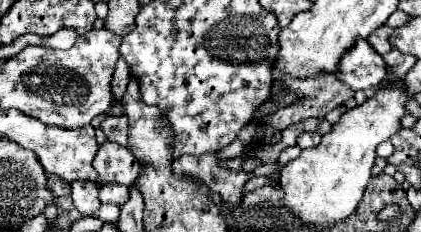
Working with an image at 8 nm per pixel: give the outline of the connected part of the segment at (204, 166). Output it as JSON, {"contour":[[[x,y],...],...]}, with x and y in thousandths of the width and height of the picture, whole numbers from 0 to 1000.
{"contour":[[[482,659],[473,677],[463,668],[430,668],[411,694],[411,746],[416,754],[449,754],[463,772],[477,772],[496,797],[506,832],[520,832],[530,866],[553,892],[577,849],[577,797],[601,754],[639,754],[658,741],[658,703],[620,711],[603,746],[587,754],[577,737],[549,737],[525,711],[530,685],[515,659]]]}

